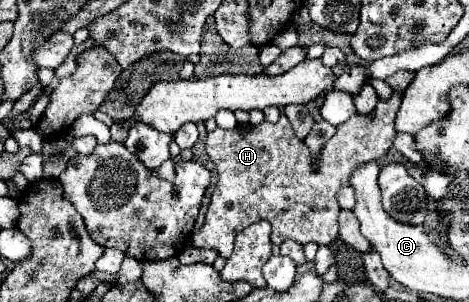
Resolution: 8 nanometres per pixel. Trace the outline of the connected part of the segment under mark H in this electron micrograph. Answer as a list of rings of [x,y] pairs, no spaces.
[[[394,92],[386,102],[380,100],[370,114],[354,114],[348,122],[340,124],[336,134],[322,148],[324,152],[316,170],[312,170],[306,144],[296,138],[286,116],[280,116],[276,124],[240,124],[232,130],[216,128],[210,132],[206,152],[216,166],[218,180],[204,226],[192,236],[192,244],[196,248],[218,250],[220,256],[228,258],[236,234],[260,220],[272,224],[272,244],[278,246],[286,240],[296,240],[300,244],[334,242],[338,236],[340,212],[336,192],[342,184],[348,184],[350,174],[358,164],[386,156],[396,134],[394,118],[400,100],[402,94]]]

